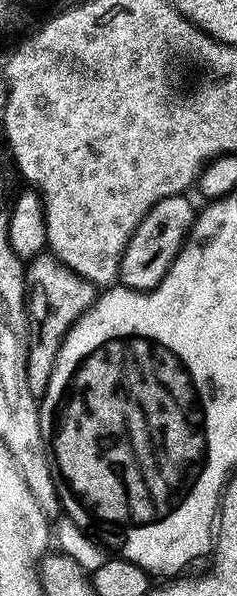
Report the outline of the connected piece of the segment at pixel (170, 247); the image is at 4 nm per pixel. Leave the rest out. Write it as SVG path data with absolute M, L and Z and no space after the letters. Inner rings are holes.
M186 193L174 194L153 204L153 208L144 216L143 223L135 229L121 267L121 282L126 289L152 290L161 284L165 272L169 272L197 217L197 206L187 197Z

